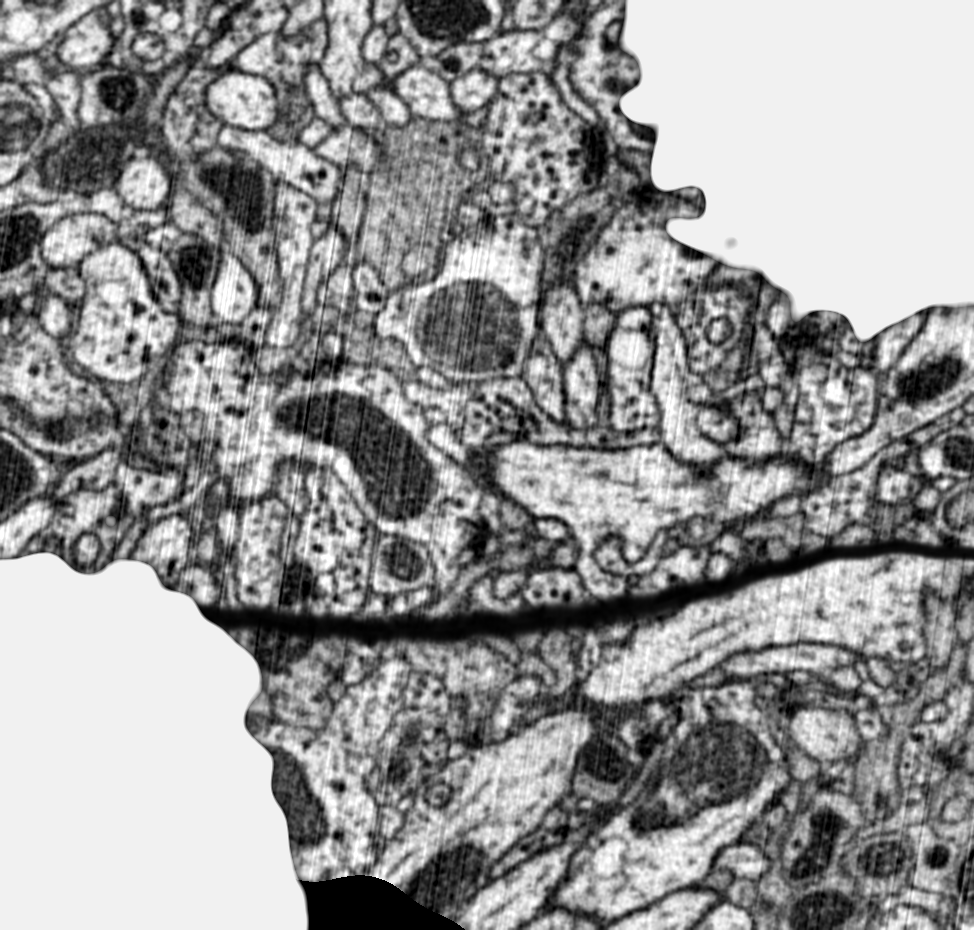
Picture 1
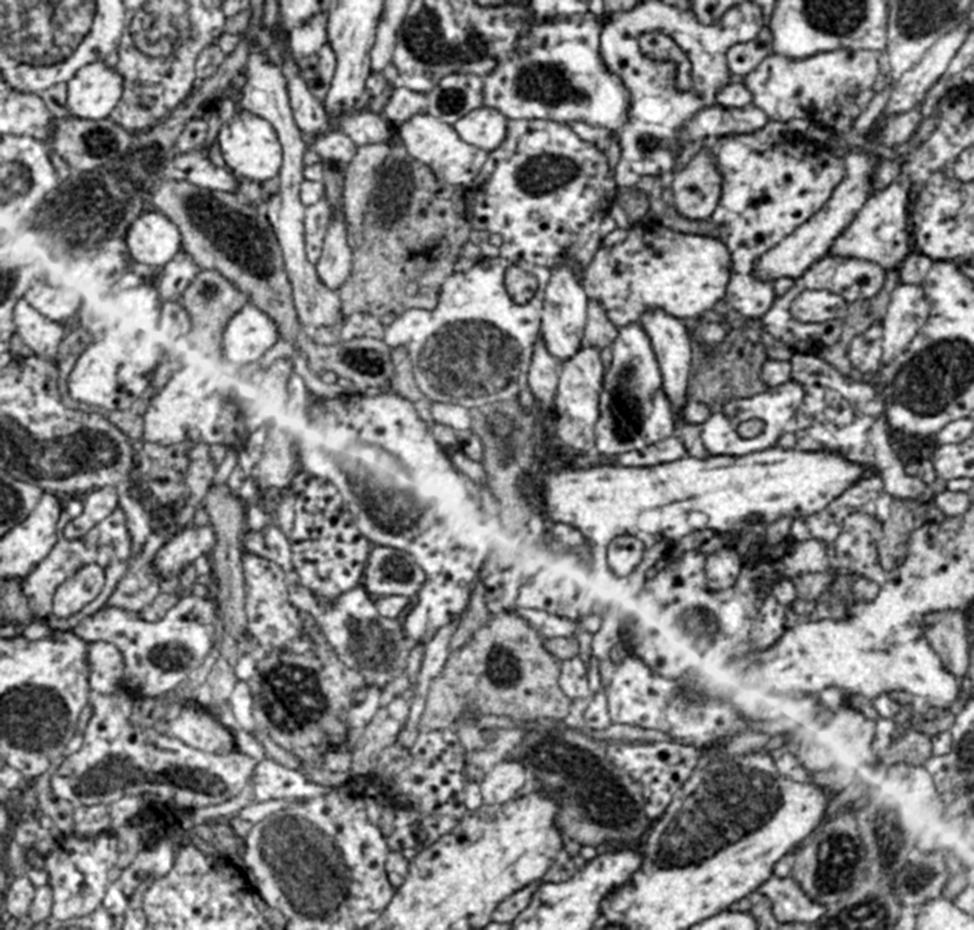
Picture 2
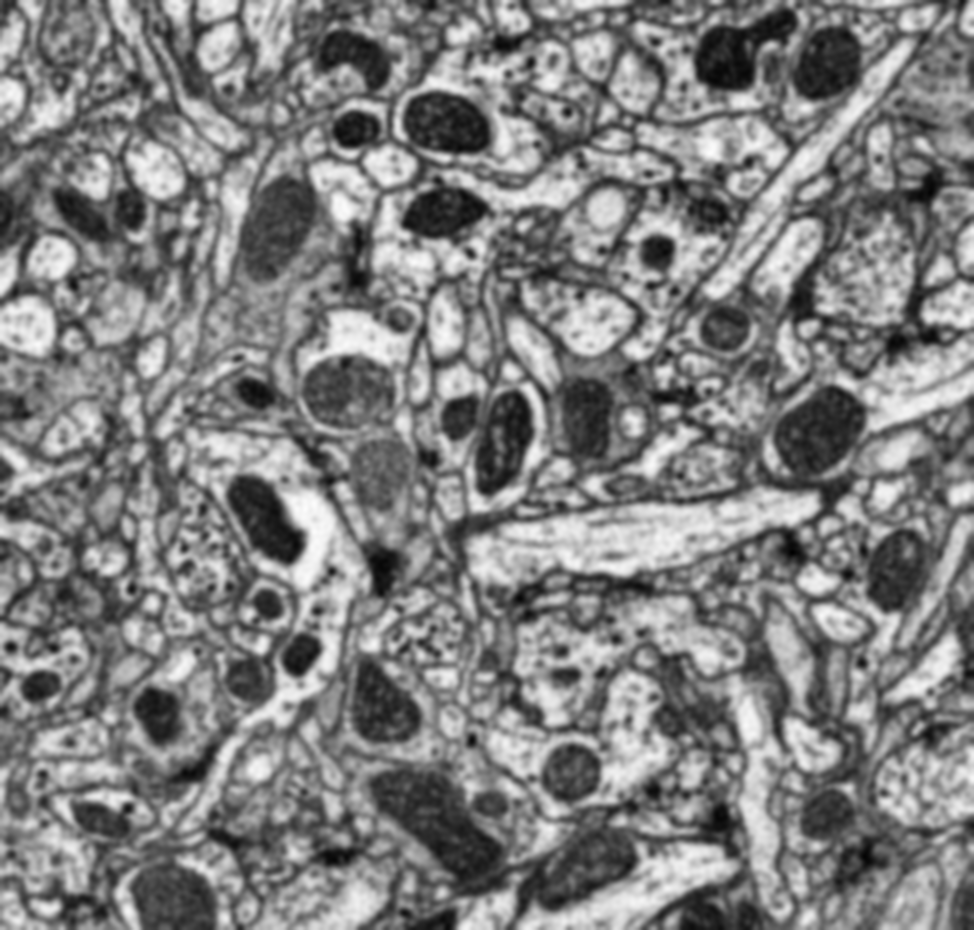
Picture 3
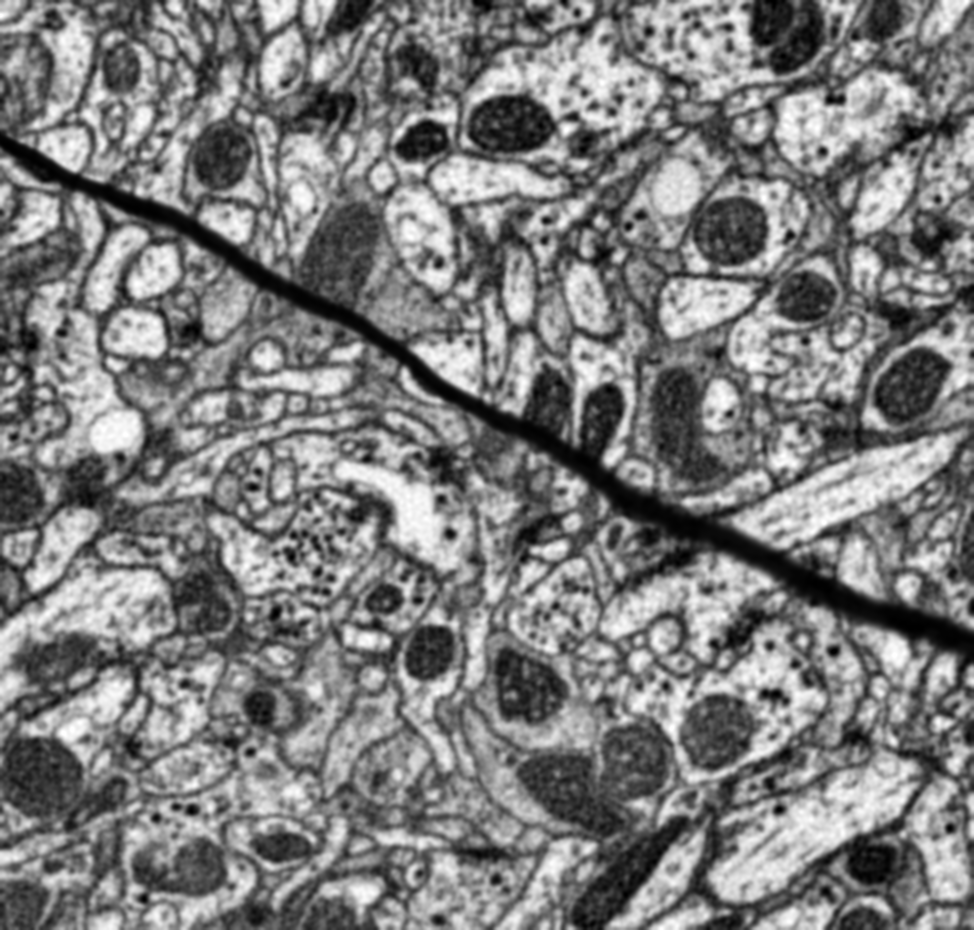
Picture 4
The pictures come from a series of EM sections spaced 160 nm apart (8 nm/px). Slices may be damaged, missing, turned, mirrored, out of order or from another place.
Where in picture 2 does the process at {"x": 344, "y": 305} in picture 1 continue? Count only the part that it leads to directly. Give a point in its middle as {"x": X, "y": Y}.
{"x": 265, "y": 94}

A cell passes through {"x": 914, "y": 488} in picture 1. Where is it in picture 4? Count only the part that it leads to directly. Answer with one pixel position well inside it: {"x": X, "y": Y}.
{"x": 788, "y": 446}

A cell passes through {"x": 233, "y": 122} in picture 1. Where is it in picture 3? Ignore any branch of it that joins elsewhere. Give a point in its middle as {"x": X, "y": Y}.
{"x": 154, "y": 170}

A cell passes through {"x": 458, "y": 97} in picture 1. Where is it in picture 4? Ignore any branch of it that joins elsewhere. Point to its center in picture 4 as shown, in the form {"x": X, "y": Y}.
{"x": 461, "y": 180}

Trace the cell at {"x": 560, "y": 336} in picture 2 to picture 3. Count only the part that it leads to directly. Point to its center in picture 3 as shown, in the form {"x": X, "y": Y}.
{"x": 445, "y": 320}

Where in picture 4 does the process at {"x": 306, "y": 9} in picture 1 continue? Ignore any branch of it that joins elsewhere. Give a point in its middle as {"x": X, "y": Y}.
{"x": 281, "y": 64}

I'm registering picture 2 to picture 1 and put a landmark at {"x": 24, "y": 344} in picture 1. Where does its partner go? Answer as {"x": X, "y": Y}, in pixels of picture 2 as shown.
{"x": 17, "y": 381}

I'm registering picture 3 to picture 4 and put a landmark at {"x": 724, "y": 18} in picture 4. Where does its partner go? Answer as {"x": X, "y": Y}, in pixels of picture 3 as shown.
{"x": 672, "y": 46}

